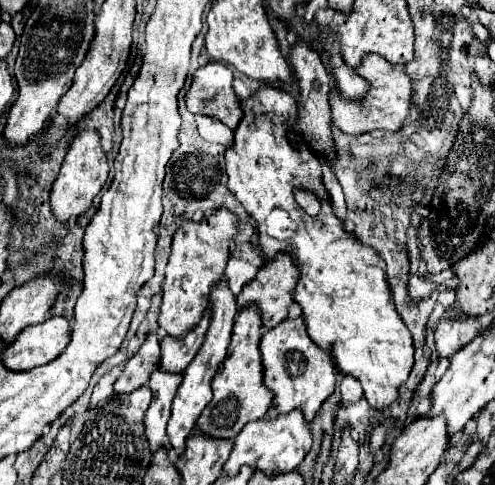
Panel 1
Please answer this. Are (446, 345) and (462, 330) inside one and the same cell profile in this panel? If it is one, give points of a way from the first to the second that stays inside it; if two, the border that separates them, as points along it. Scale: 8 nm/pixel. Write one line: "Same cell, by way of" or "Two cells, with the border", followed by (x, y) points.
Same cell, by way of (446, 341)

